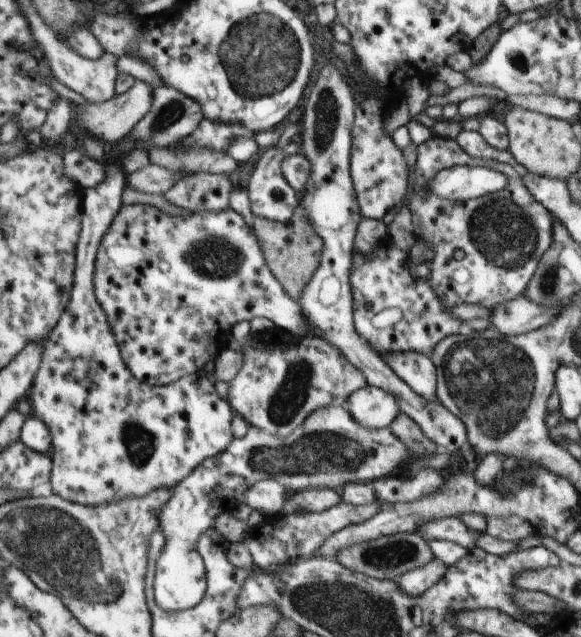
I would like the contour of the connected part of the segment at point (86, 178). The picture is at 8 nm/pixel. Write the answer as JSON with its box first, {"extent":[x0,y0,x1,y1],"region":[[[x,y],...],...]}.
{"extent":[63,149,107,190],"region":[[[63,149],[63,170],[71,182],[77,182],[84,190],[99,186],[107,178],[104,165],[79,150]]]}

